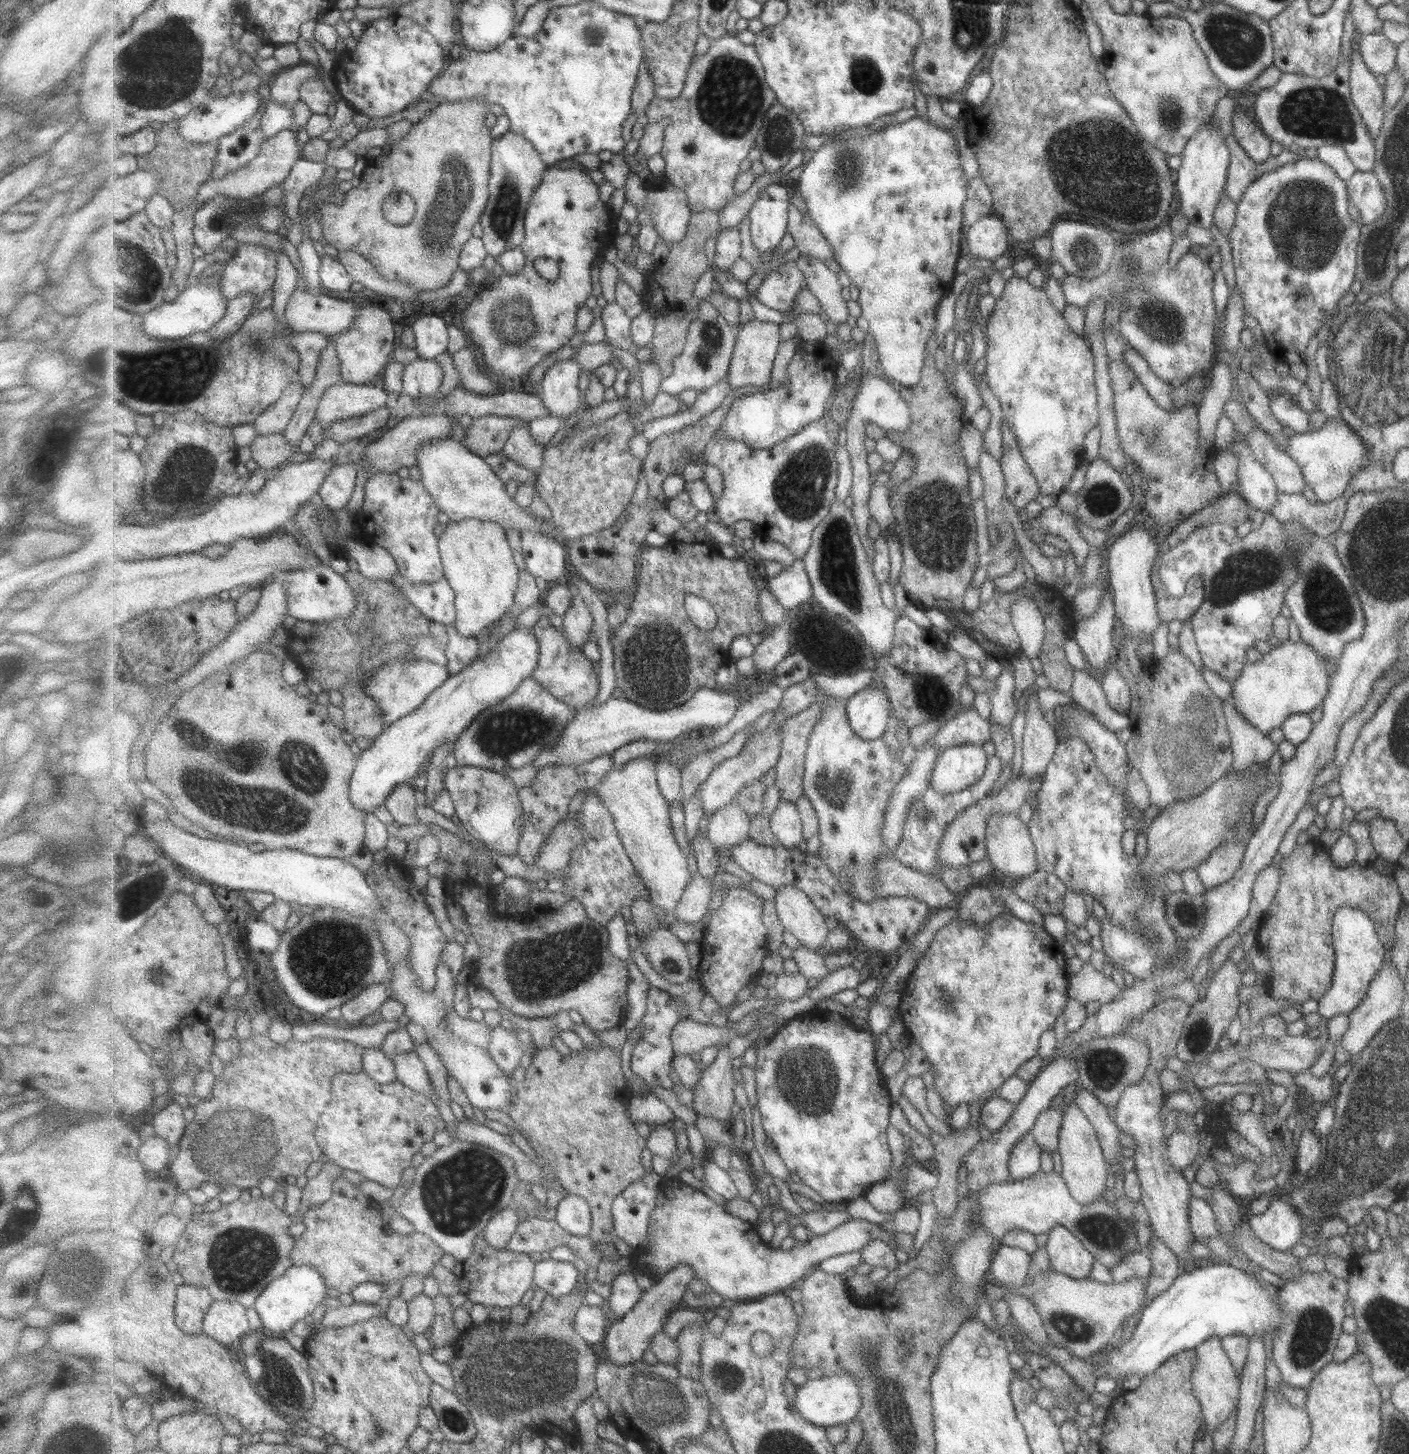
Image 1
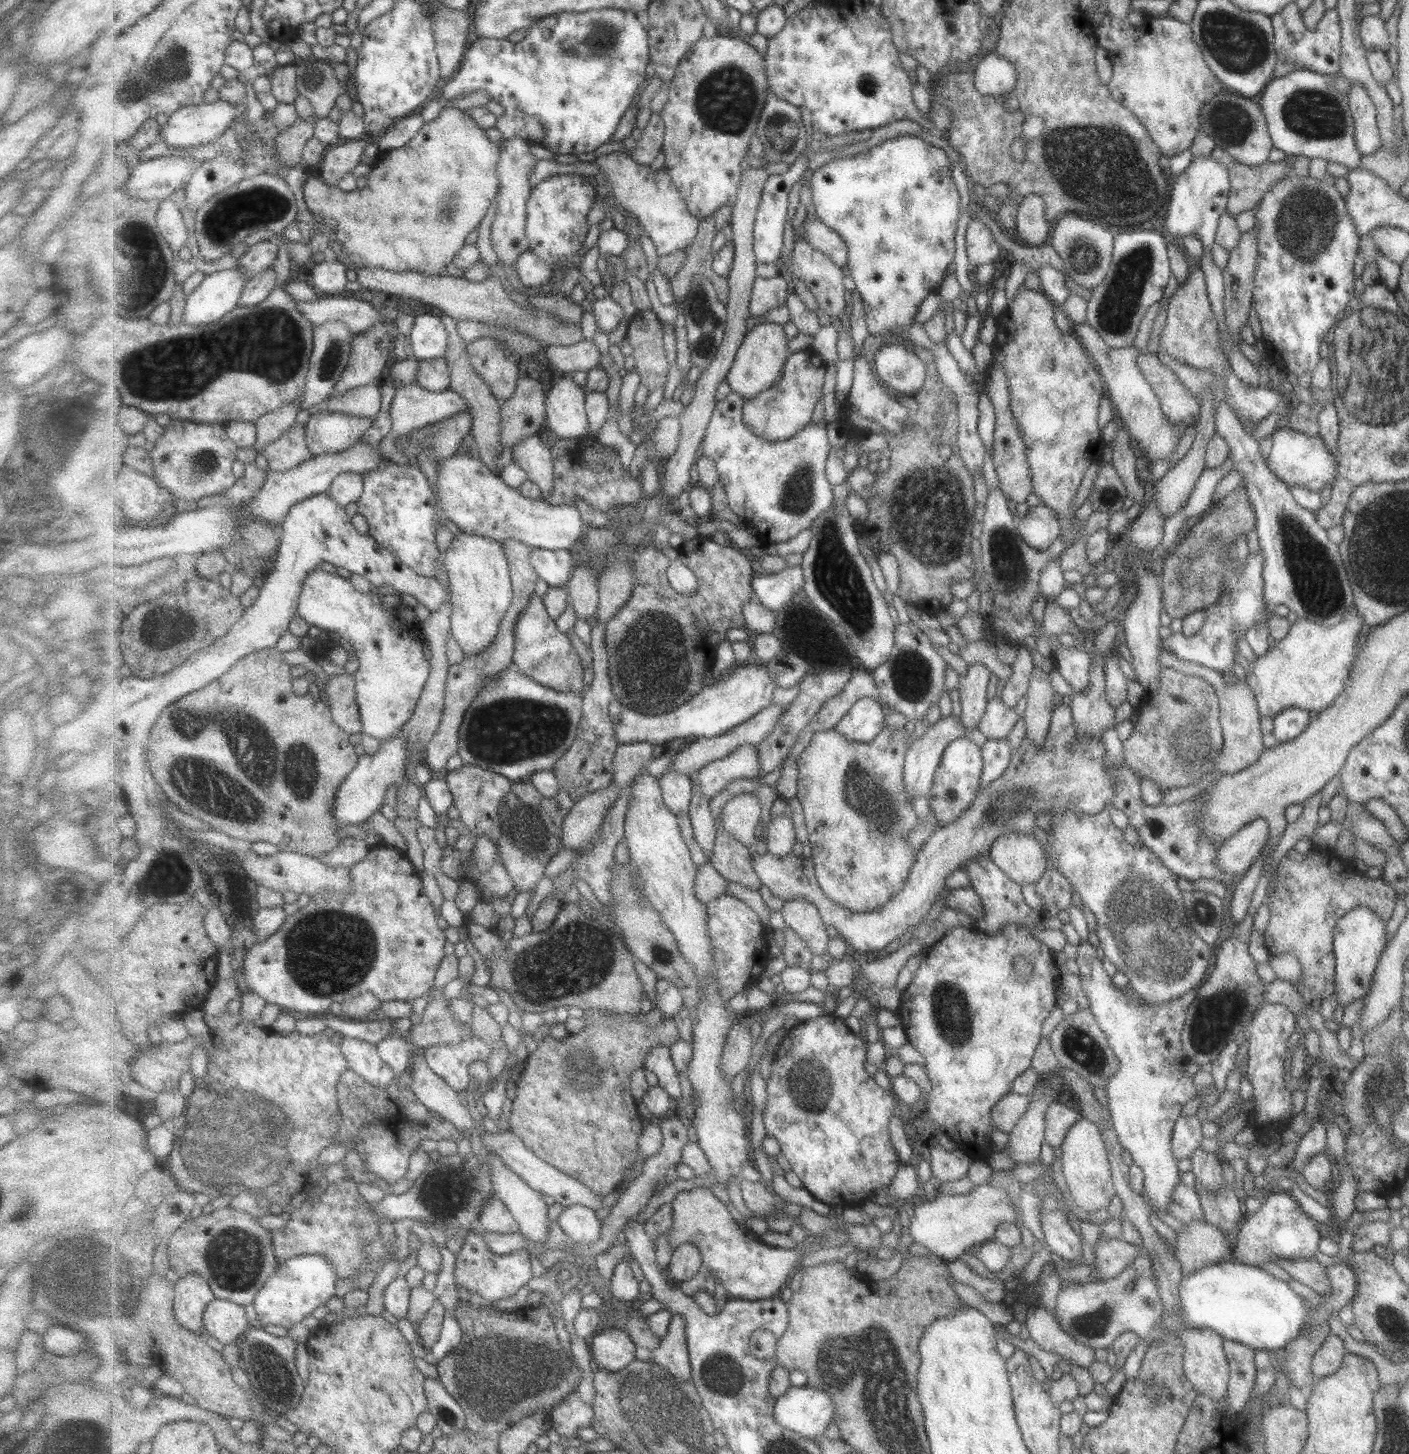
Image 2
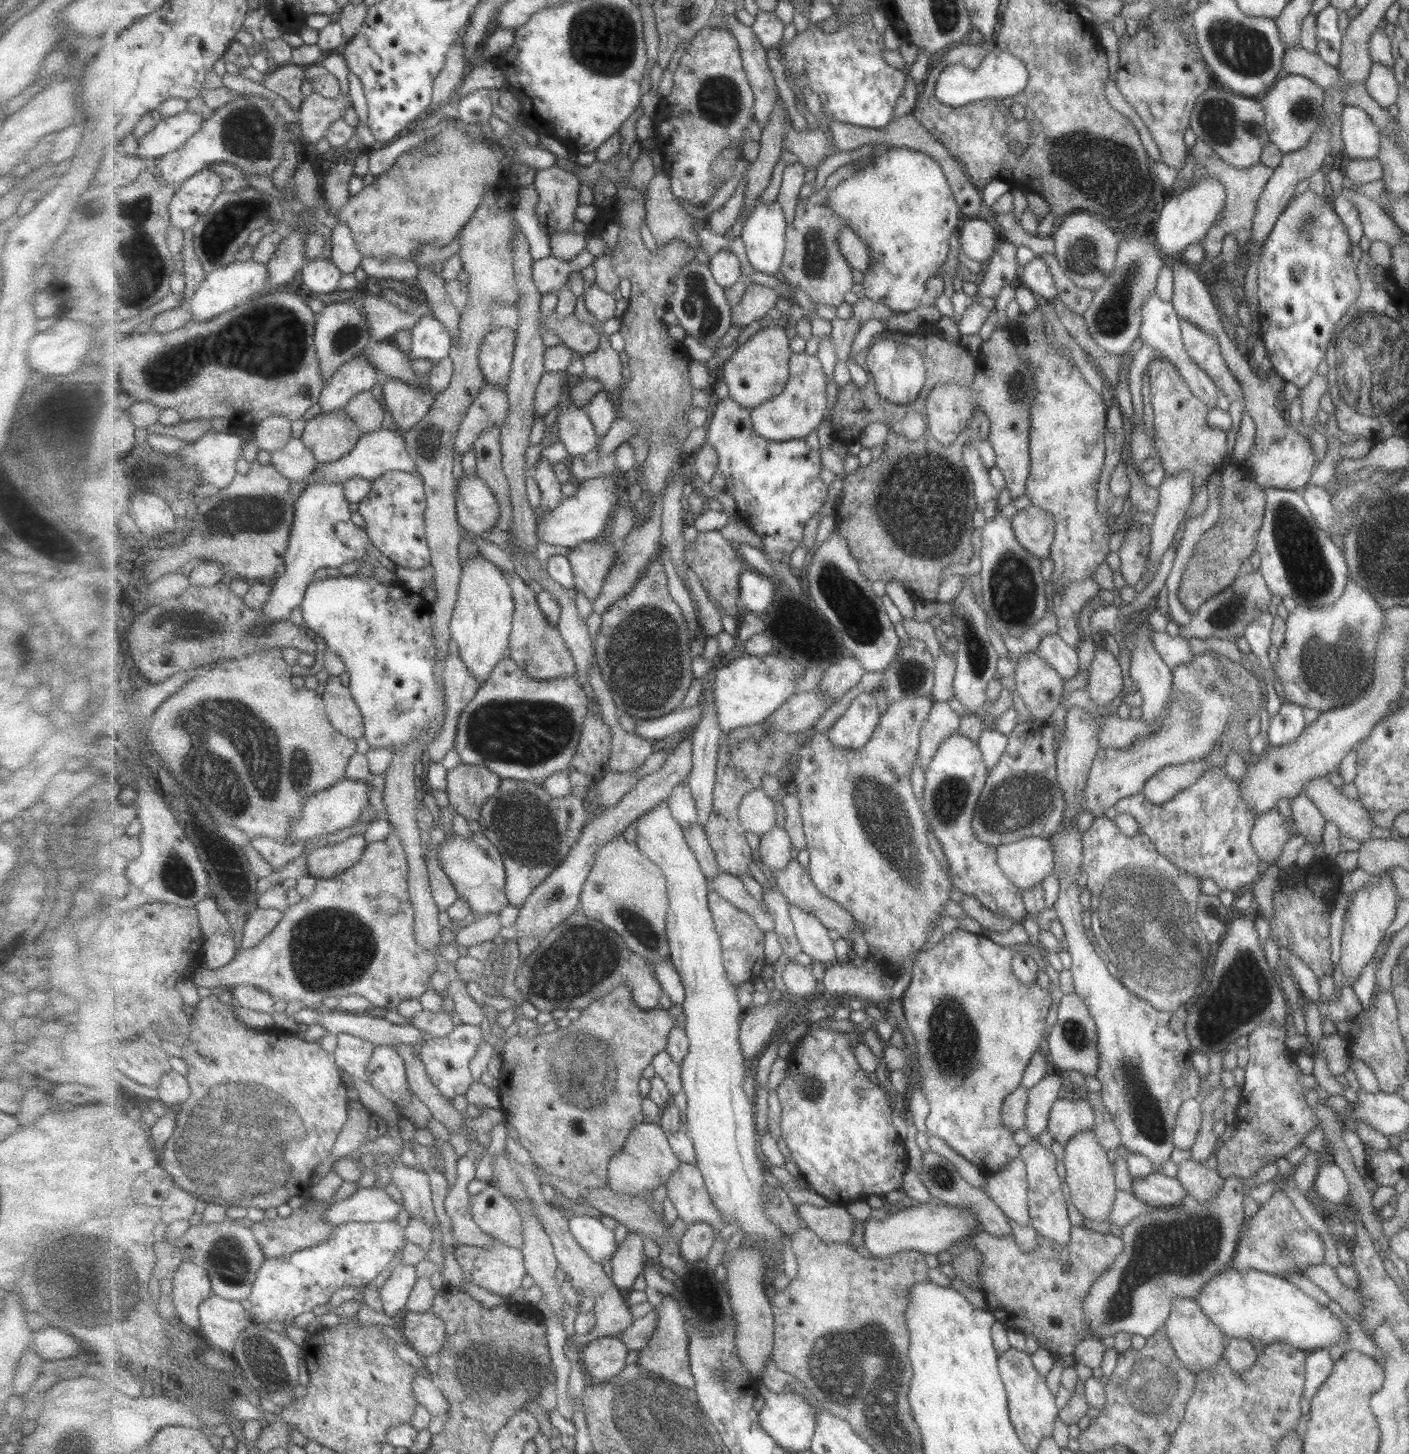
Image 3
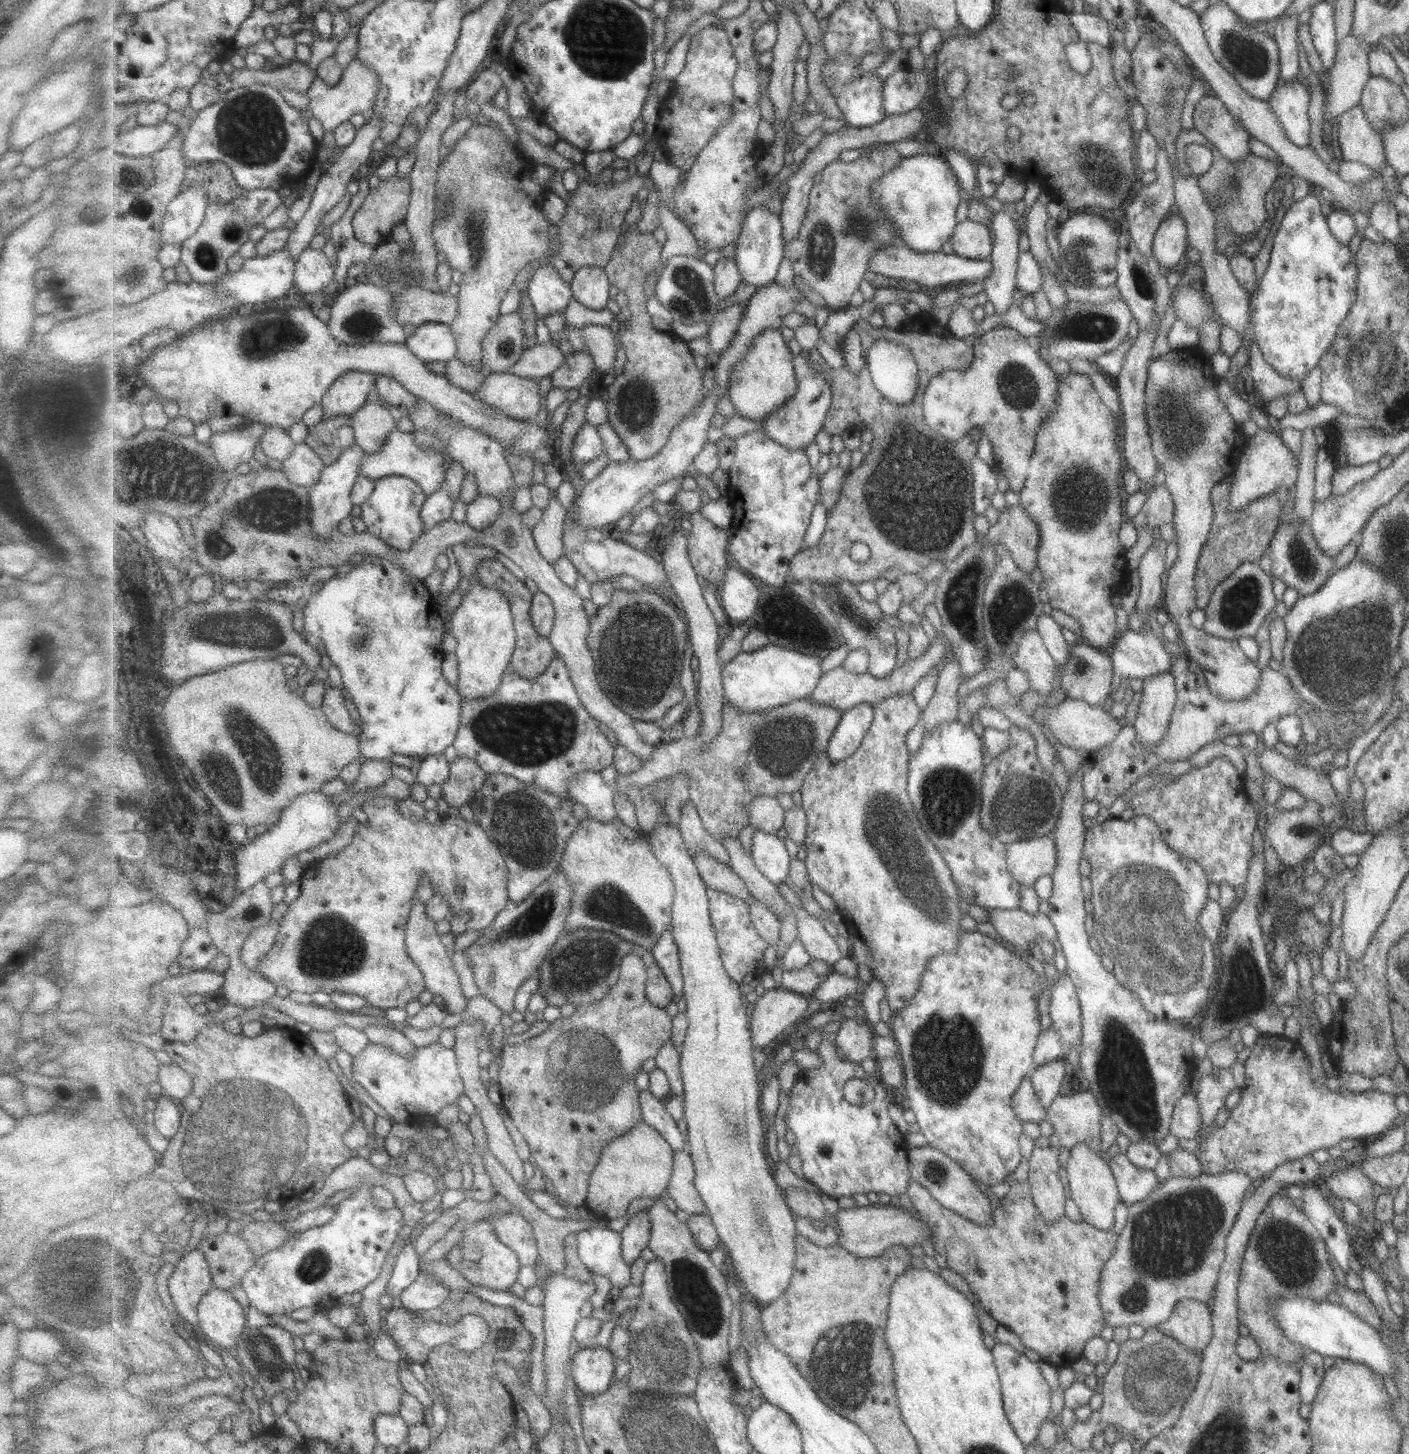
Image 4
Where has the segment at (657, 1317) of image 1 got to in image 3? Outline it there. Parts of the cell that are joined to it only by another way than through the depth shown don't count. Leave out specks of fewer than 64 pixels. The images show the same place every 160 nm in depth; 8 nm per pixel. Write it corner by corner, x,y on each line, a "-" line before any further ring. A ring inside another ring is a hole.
703,1222
689,1227
680,1240
683,1259
687,1263
697,1263
705,1260
717,1240
717,1234
713,1226
-
602,1337
591,1341
582,1352
582,1363
590,1381
608,1381
615,1378
629,1366
629,1348
619,1337

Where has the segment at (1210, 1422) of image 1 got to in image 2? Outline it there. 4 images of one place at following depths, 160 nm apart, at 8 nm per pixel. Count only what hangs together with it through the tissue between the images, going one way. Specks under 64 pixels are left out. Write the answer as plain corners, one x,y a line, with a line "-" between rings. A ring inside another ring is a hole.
1182,1328
1177,1335
1181,1344
1182,1371
1196,1394
1208,1396
1211,1400
1222,1400
1226,1396
1228,1364
1222,1350
1223,1339
1205,1328

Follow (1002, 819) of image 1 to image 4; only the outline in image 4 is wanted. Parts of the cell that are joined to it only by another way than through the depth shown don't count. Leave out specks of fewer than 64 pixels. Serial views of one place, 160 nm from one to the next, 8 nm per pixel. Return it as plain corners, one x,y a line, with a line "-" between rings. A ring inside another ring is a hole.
1052,830
1045,836
1022,838
1008,844
1008,868
1020,886
1032,886
1036,878
1056,870
1056,843

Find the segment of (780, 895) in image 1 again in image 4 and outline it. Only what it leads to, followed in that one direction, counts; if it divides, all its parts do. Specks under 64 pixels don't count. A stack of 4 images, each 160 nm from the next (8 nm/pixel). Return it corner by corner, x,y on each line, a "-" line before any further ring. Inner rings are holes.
803,907
795,909
797,939
800,940
807,952
814,958
833,964
839,962
842,954
836,937
827,932
823,926
824,919
817,918

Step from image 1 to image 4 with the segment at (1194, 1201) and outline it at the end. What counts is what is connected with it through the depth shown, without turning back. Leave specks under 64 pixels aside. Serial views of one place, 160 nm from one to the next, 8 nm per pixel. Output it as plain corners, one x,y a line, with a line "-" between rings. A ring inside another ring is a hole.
1117,1154
1107,1160
1118,1198
1125,1206
1143,1201
1160,1183
1153,1171
1137,1168
1125,1155

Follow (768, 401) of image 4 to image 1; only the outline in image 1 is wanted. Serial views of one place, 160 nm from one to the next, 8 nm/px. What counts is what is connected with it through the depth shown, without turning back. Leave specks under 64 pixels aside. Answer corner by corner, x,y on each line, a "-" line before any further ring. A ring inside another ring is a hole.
753,320
739,327
740,331
736,338
736,347
732,354
732,363
727,377
731,388
743,391
745,387
750,386
754,390
759,390
771,384
771,368
773,368
775,356
782,343
781,336
779,336
779,325
773,322

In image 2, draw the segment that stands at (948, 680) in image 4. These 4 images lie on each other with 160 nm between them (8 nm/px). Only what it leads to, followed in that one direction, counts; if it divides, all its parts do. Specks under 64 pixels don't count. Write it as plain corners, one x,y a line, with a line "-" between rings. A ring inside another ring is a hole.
953,715
940,719
936,724
928,726
927,731
919,738
913,738
908,750
908,756
905,764
905,785
909,790
909,802
913,804
915,797
930,797
931,789
934,786
935,772
939,769
941,760
943,759
945,750
959,738
969,738
975,744
983,747
986,743
987,736
979,730
969,731
965,729
965,725
961,722
959,717

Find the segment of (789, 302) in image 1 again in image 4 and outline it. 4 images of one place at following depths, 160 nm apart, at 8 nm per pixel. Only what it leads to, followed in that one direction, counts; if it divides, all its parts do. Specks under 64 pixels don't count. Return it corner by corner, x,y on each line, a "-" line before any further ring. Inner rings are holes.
733,306
722,309
717,314
715,323
710,326
707,332
711,350
719,353
731,346
736,332
739,331
739,325
743,321
745,309
747,309
747,306

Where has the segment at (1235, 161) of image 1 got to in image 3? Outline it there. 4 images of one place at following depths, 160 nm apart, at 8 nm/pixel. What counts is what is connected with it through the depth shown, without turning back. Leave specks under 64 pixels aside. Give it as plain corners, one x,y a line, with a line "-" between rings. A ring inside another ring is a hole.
1196,139
1193,143
1188,155
1193,156
1196,160
1196,167
1192,173
1193,181
1203,177
1213,177
1222,184
1225,191
1222,215
1220,219
1209,228
1208,234
1205,235
1202,241
1203,244
1200,244
1205,259
1218,261
1221,250
1221,240
1223,240
1227,234
1231,234
1239,246
1243,246
1245,242
1249,240
1249,236
1251,236
1250,228
1252,216
1257,205
1256,200
1259,198
1269,175
1272,173
1272,169
1266,167
1261,162
1247,168
1233,168
1230,164
1223,162
1219,156
1214,153
1212,148
1209,148
1207,144
1199,139

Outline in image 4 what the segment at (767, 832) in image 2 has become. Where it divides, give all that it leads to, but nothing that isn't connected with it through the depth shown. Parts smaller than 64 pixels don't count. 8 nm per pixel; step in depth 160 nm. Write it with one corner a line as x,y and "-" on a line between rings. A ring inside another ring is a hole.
755,831
753,836
753,856
756,868
776,885
781,884
788,879
790,868
792,867
793,859
786,847
785,835
766,833
763,831

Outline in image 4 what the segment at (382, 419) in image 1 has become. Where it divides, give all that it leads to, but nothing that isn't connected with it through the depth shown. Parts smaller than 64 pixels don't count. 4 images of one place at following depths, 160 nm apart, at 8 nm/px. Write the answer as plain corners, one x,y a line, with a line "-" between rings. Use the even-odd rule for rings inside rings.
348,415
335,419
321,420
311,425
304,440
324,460
326,465
337,459
355,443
354,428

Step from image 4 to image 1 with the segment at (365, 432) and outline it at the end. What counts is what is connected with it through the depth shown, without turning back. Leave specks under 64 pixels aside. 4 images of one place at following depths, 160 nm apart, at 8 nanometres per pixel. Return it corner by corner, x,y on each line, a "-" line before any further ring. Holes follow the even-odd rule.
345,381
329,388
318,404
316,419
323,428
338,422
357,418
386,406
389,393
385,388
368,385
347,384

